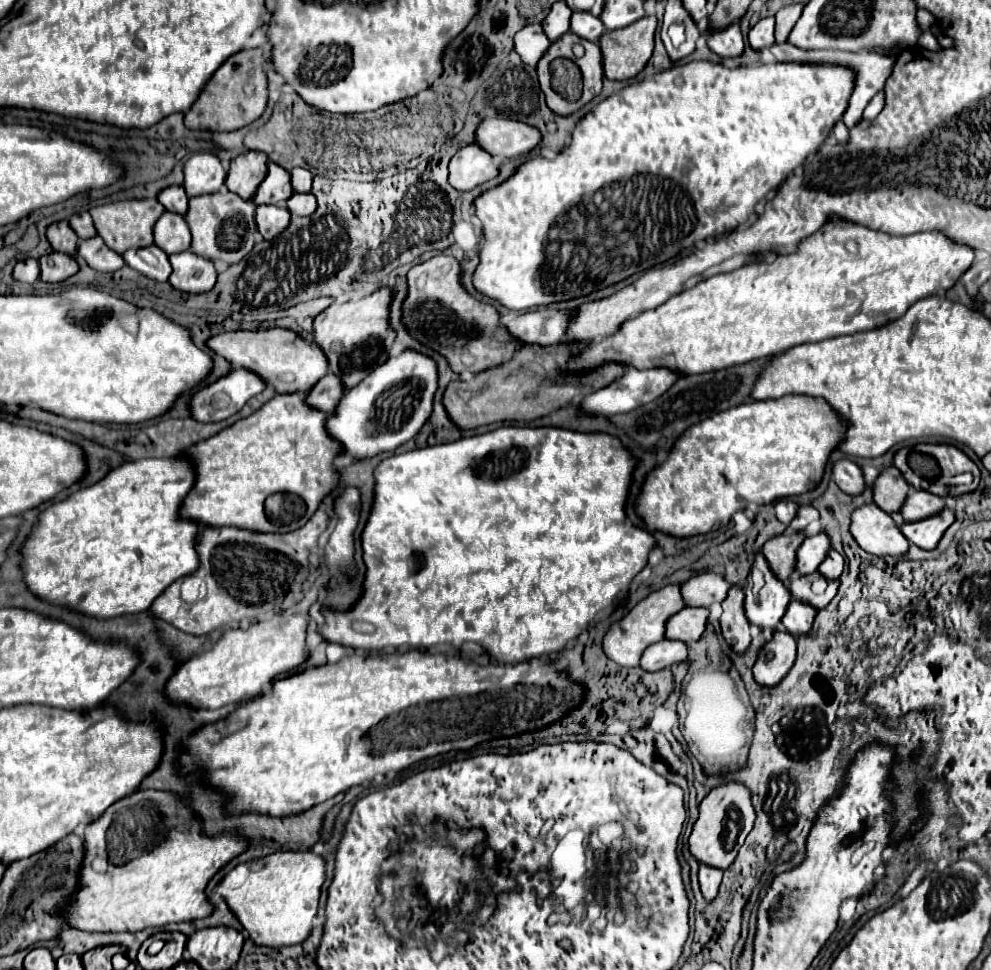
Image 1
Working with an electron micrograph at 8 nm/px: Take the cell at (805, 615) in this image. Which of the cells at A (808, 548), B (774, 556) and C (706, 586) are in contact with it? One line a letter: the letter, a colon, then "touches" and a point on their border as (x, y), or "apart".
A: apart
B: apart
C: apart

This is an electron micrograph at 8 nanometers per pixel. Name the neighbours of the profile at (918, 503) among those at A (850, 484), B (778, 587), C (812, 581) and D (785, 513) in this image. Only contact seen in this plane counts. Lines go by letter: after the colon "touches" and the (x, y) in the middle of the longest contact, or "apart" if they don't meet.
A: apart
B: apart
C: apart
D: apart

